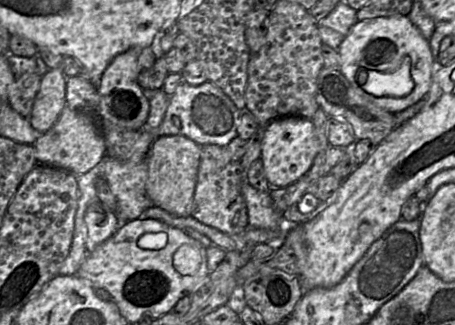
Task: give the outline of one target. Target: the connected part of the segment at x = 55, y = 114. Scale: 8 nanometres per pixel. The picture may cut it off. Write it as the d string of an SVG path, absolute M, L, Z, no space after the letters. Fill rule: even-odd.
M60 68L48 69L42 76L29 117L29 123L36 131L47 132L59 118L66 105L66 81Z

